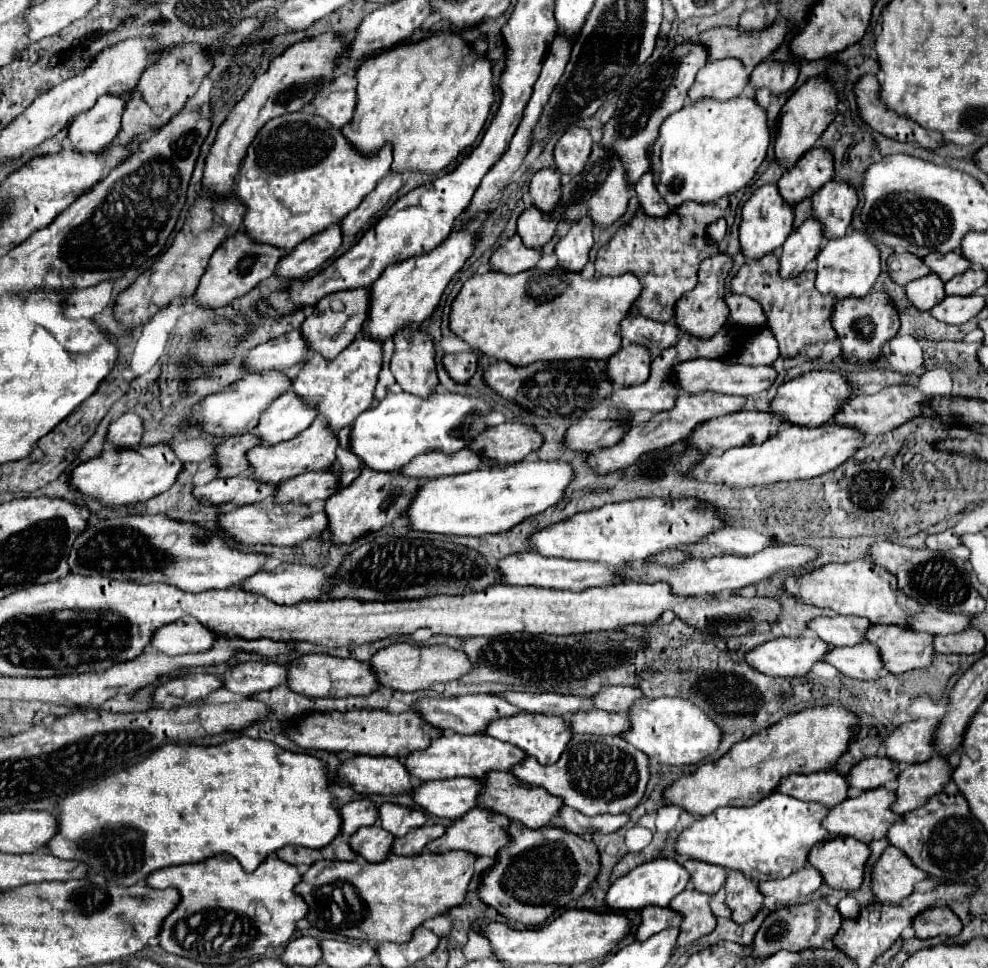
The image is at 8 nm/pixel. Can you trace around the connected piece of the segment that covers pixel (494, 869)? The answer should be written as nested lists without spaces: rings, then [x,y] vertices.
[[[518,821],[510,823],[508,835],[508,845],[498,851],[494,865],[484,873],[478,887],[480,901],[494,907],[506,919],[524,925],[540,925],[554,915],[556,909],[582,897],[598,875],[598,849],[592,841],[584,841],[580,835],[552,825],[528,829]]]

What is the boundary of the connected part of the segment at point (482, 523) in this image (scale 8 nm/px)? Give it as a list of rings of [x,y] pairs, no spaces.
[[[520,461],[504,467],[482,467],[478,471],[438,477],[422,483],[410,509],[410,527],[440,535],[484,537],[510,531],[528,517],[554,507],[566,487],[572,483],[574,471],[566,461]]]

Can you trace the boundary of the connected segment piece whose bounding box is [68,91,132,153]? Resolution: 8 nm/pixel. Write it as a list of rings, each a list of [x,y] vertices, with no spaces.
[[[132,91],[122,95],[102,95],[90,111],[74,117],[68,129],[68,139],[76,151],[96,153],[114,141],[120,131],[120,119]]]

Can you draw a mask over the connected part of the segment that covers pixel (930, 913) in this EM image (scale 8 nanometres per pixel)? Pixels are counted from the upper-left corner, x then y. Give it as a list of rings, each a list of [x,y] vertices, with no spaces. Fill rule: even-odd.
[[[946,905],[924,909],[922,913],[918,913],[918,917],[914,917],[912,927],[918,939],[930,939],[936,935],[958,935],[962,931],[962,923]]]

